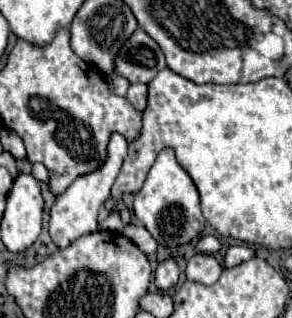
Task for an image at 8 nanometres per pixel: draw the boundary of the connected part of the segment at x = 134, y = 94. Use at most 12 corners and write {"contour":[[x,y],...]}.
{"contour":[[131,84],[125,98],[137,110],[147,106],[147,86]]}

